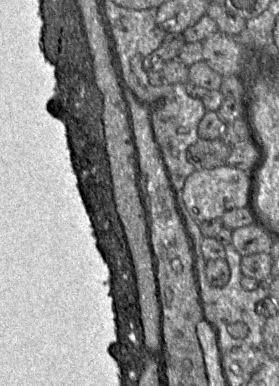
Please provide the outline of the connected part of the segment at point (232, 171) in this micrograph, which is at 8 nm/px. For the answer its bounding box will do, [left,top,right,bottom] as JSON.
[184,165,246,223]

